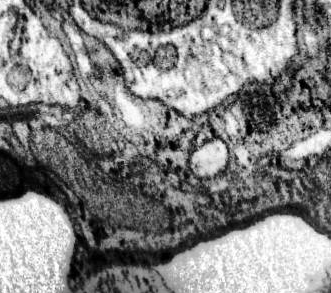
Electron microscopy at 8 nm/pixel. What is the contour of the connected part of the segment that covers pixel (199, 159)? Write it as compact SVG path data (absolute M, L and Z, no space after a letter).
M221 139L205 141L189 157L189 169L197 179L209 179L225 171L229 161L229 149Z

